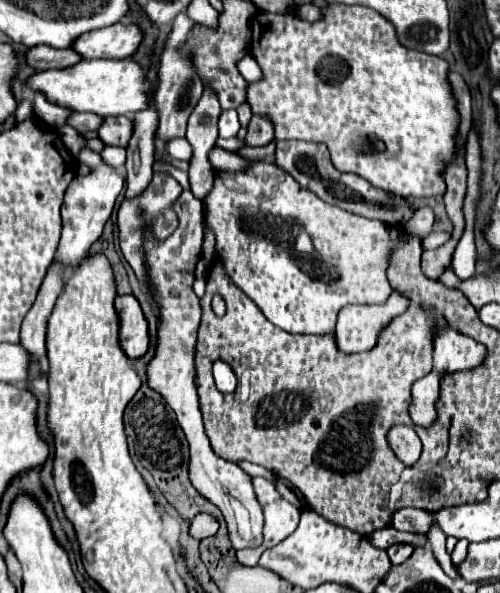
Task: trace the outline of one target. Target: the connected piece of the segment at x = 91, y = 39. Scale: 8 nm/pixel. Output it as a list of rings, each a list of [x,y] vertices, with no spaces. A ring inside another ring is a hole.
[[[118,21],[114,25],[82,33],[72,43],[72,51],[84,59],[124,59],[138,49],[140,41],[142,33],[136,25]]]

